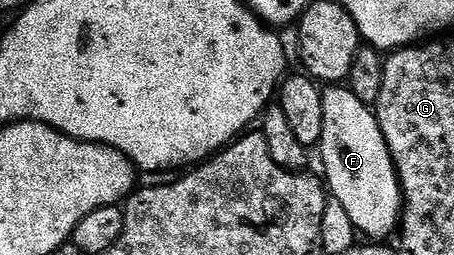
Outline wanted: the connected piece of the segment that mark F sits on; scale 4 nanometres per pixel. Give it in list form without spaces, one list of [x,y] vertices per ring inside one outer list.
[[[343,84],[329,85],[322,92],[322,139],[318,154],[324,160],[323,180],[329,194],[338,200],[356,228],[368,239],[384,239],[397,232],[402,216],[400,176],[386,147],[382,127],[373,106],[362,103]]]

